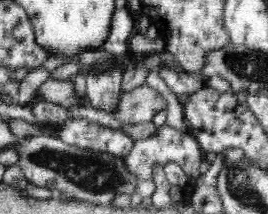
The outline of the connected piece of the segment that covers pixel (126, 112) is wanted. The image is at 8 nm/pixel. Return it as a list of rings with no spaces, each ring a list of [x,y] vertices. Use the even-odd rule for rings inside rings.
[[[147,83],[121,94],[115,118],[122,124],[151,122],[153,116],[167,108],[167,100]]]

